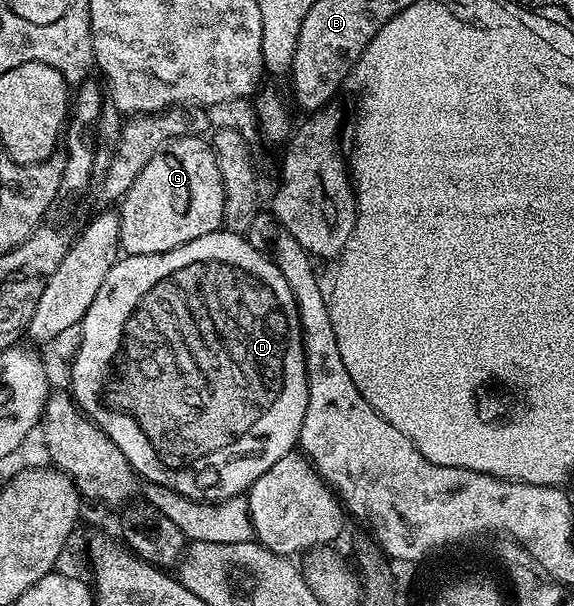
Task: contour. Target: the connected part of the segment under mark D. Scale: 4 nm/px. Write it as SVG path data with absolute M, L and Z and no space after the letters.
M220 229L205 233L205 237L197 237L185 245L177 245L177 249L169 249L165 253L124 254L113 265L113 269L109 269L109 277L105 277L101 289L97 289L97 297L93 297L93 305L89 305L85 313L80 333L80 347L69 363L69 394L80 412L102 429L113 445L121 449L121 453L125 453L136 476L142 477L147 483L168 487L198 503L224 503L226 499L242 496L254 485L257 477L265 473L265 469L273 469L281 457L296 450L301 421L305 421L305 405L309 401L303 334L297 317L297 305L293 289L289 289L285 277L281 277L279 266L261 254L242 234Z

